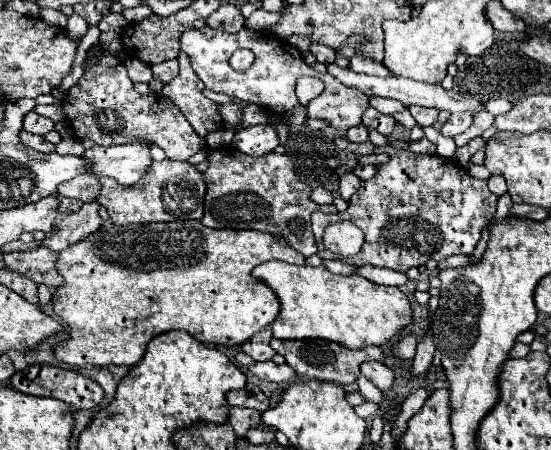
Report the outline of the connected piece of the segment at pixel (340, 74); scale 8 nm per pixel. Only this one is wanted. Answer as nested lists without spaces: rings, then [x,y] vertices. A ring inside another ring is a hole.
[[[336,63],[328,65],[328,73],[334,75],[338,81],[342,81],[348,87],[356,87],[366,95],[380,95],[380,97],[390,97],[390,99],[398,99],[400,103],[404,103],[406,107],[410,105],[420,105],[420,107],[436,107],[436,109],[446,109],[450,113],[458,113],[458,111],[470,111],[470,113],[478,113],[482,111],[482,103],[474,97],[464,97],[462,93],[456,91],[446,91],[440,85],[428,85],[428,83],[416,83],[412,79],[404,79],[404,77],[394,77],[394,79],[382,79],[382,77],[372,77],[372,75],[358,75],[354,71],[340,69]]]

